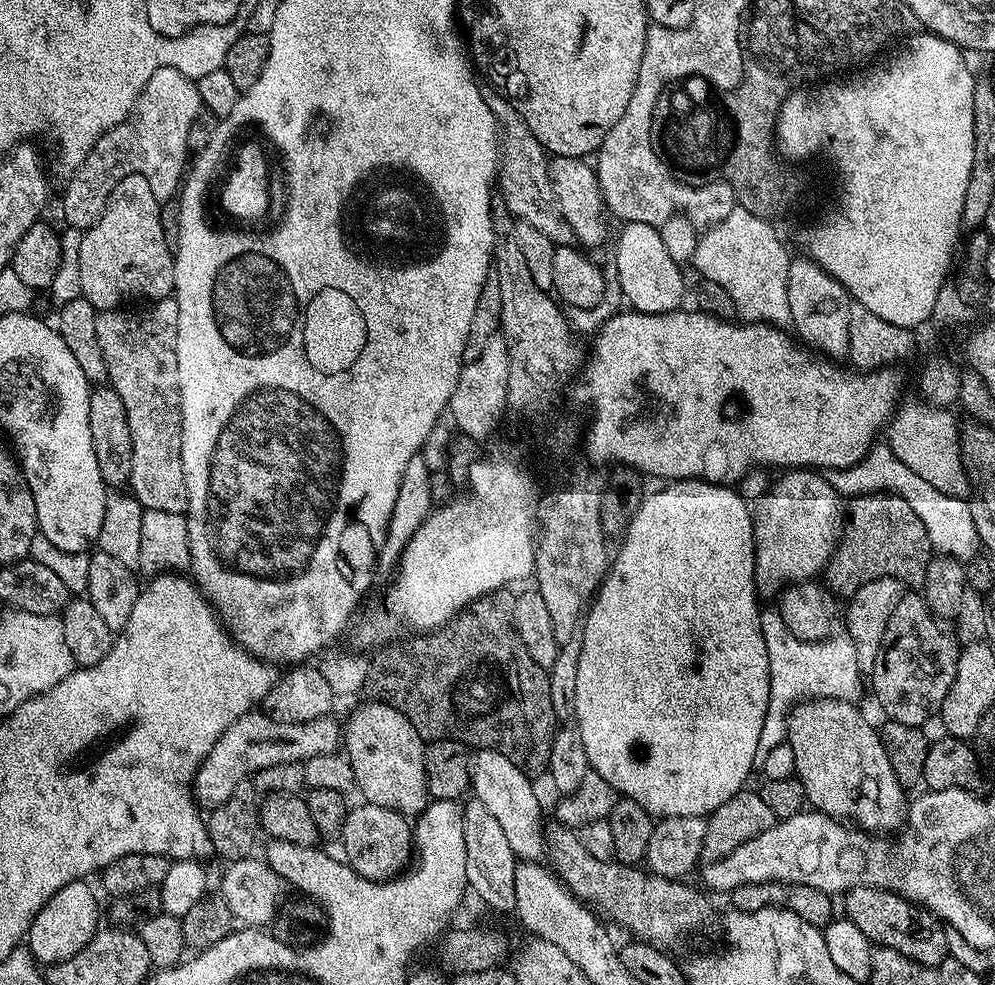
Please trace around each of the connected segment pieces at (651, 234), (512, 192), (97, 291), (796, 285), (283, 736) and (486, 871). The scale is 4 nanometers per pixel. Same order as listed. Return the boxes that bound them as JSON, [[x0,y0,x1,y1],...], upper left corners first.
[[616,223,684,314],[481,86,574,246],[78,174,174,310],[788,258,854,357],[192,710,342,810],[464,798,518,913]]

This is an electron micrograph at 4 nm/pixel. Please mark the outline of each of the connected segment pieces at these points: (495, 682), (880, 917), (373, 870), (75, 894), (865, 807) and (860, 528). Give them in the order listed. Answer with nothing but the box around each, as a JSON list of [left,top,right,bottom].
[[364,590,558,778],[842,886,949,968],[338,802,414,880],[26,880,98,966],[786,698,906,834],[822,492,934,598]]

